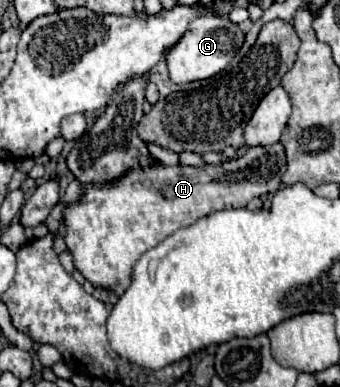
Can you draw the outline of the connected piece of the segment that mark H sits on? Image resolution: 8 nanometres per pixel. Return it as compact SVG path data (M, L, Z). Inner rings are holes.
M277 142L271 146L249 148L241 158L227 160L219 166L193 168L193 166L163 166L157 162L157 166L153 168L141 168L141 170L127 172L127 176L123 176L123 180L117 180L113 186L87 184L85 186L87 200L83 200L83 204L73 204L71 208L65 208L63 212L65 226L67 226L65 242L73 254L75 268L93 286L111 288L117 296L121 296L131 282L135 260L139 260L143 252L155 248L167 236L171 236L179 228L195 224L203 216L209 216L223 208L245 208L251 198L279 190L281 176L285 174L285 170L287 170L285 148Z

